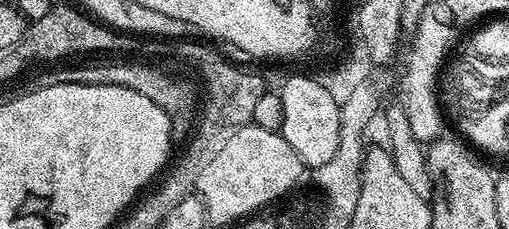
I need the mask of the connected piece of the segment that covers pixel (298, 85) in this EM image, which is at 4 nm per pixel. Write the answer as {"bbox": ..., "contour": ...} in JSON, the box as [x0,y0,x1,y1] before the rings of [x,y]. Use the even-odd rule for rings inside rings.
{"bbox":[280,76,340,171],"contour":[[[317,76],[290,77],[280,86],[284,105],[284,123],[281,127],[282,138],[296,151],[303,166],[312,171],[320,163],[328,163],[340,143],[339,98],[333,97],[321,85]]]}

